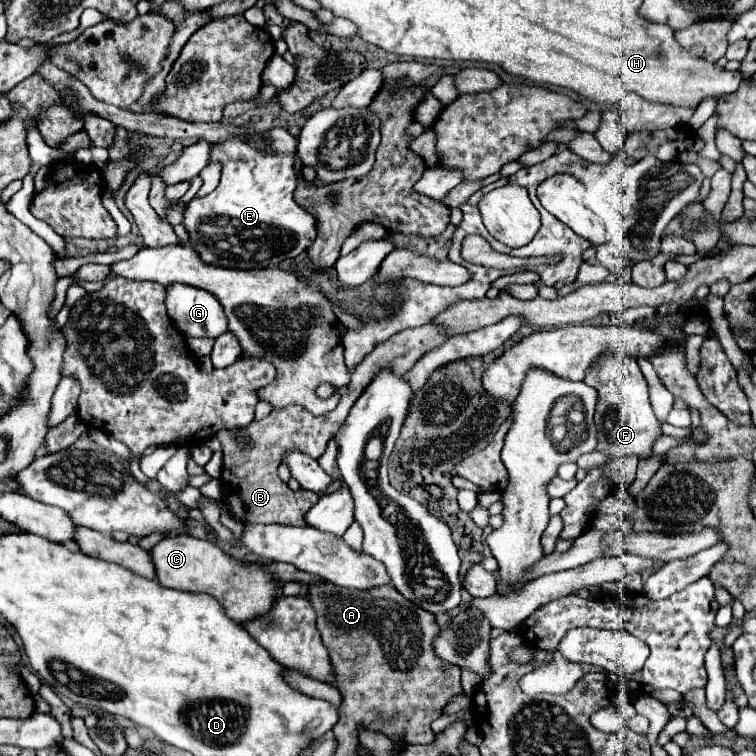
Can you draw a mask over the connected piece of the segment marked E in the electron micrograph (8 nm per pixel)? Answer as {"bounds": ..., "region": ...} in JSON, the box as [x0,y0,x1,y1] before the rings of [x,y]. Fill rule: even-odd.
{"bounds":[184,128,316,268],"region":[[[282,128],[272,130],[270,152],[258,152],[252,144],[244,140],[228,140],[220,144],[212,144],[212,160],[220,160],[224,164],[222,180],[218,188],[204,196],[188,202],[184,226],[190,234],[190,244],[200,252],[200,258],[208,264],[224,266],[224,268],[270,268],[278,266],[282,260],[296,258],[302,254],[316,238],[316,218],[294,202],[296,174],[290,172],[290,164],[296,152],[296,140]]]}

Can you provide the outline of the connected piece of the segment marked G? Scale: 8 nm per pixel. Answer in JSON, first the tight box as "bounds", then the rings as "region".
{"bounds":[166,284,228,338],"region":[[[172,284],[172,288],[168,288],[166,308],[186,336],[218,338],[220,332],[228,328],[220,302],[210,292],[192,286]]]}

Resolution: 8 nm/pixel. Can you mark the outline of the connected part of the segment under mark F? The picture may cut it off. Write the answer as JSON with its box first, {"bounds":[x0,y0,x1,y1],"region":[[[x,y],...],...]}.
{"bounds":[584,356,662,460],"region":[[[606,356],[598,364],[594,364],[592,372],[588,372],[584,382],[596,388],[598,392],[598,404],[594,414],[594,424],[598,430],[596,450],[606,454],[608,458],[624,458],[624,456],[636,456],[640,460],[650,458],[652,446],[662,436],[662,430],[658,418],[652,412],[648,384],[636,360]]]}

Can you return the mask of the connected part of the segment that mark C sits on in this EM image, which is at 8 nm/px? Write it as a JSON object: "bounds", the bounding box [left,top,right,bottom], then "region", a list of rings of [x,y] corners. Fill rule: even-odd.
{"bounds":[150,534,280,624],"region":[[[190,534],[166,536],[150,550],[150,556],[156,566],[156,580],[162,586],[184,592],[210,594],[224,606],[226,614],[240,624],[268,614],[268,610],[272,610],[274,600],[278,598],[280,582],[274,580],[274,576],[264,568],[264,564],[246,564],[244,560],[226,554],[218,544],[194,538]]]}

